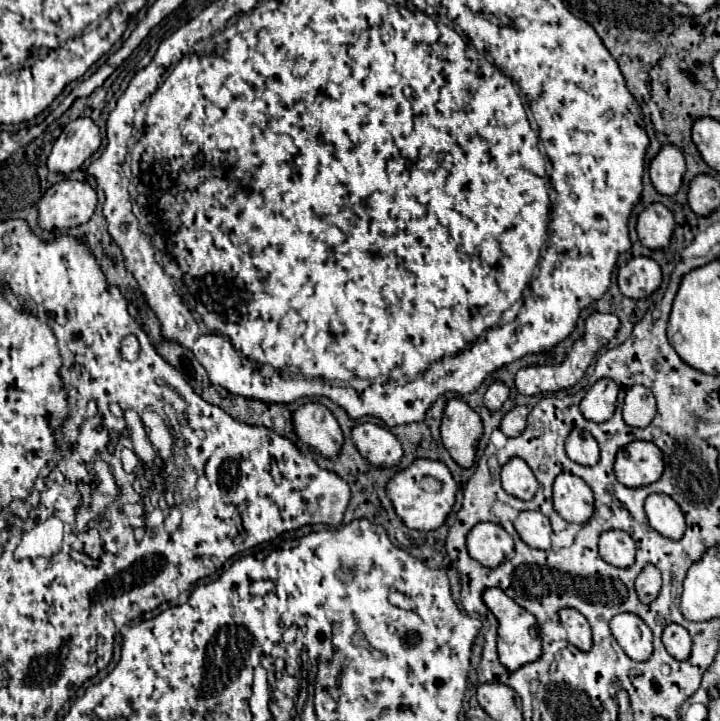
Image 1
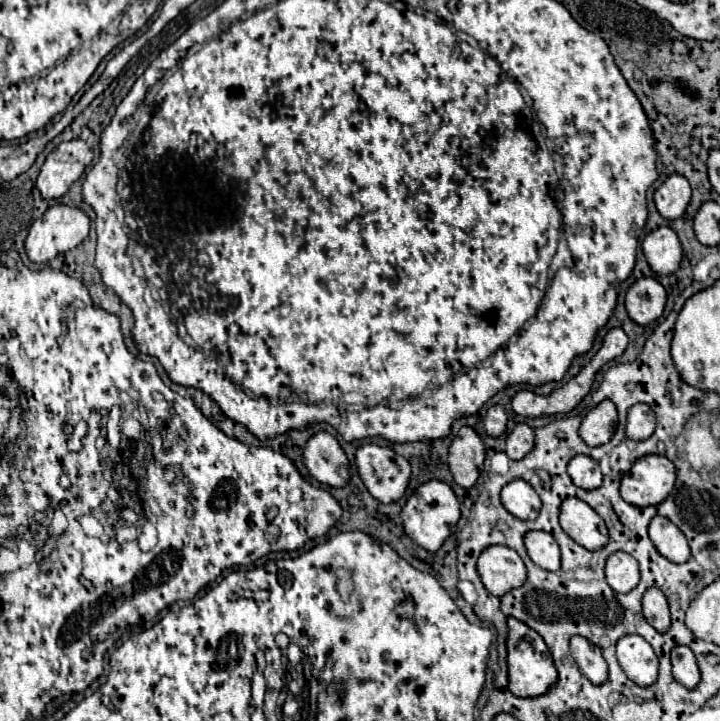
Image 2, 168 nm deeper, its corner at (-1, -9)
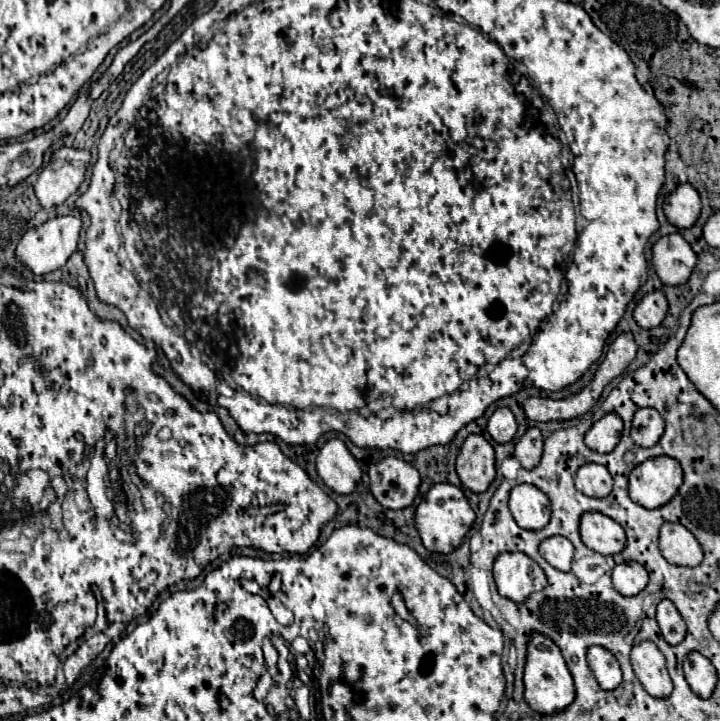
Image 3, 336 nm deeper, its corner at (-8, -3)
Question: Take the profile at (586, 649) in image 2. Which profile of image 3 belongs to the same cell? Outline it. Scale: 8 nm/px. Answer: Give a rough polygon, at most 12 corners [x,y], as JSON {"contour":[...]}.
{"contour":[[600,645],[588,649],[588,665],[602,689],[620,685],[616,657]]}

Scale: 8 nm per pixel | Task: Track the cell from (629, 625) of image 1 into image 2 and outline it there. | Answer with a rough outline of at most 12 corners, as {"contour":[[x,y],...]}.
{"contour":[[639,635],[617,643],[627,677],[649,687],[657,681],[657,655]]}

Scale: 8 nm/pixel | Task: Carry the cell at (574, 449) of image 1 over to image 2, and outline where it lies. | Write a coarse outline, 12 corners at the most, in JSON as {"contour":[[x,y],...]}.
{"contour":[[587,455],[569,461],[569,477],[581,489],[601,487],[599,463]]}

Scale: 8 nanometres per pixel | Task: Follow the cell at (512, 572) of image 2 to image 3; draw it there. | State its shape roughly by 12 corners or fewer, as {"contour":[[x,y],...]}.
{"contour":[[500,553],[494,581],[520,603],[546,575],[524,553]]}

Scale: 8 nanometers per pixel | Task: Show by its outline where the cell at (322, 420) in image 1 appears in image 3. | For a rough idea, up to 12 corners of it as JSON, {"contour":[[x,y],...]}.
{"contour":[[338,437],[316,455],[316,471],[336,493],[352,493],[362,469]]}

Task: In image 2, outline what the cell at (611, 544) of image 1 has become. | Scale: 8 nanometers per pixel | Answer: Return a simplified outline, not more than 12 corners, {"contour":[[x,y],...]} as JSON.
{"contour":[[629,553],[607,559],[613,591],[629,593],[639,583],[639,565]]}

